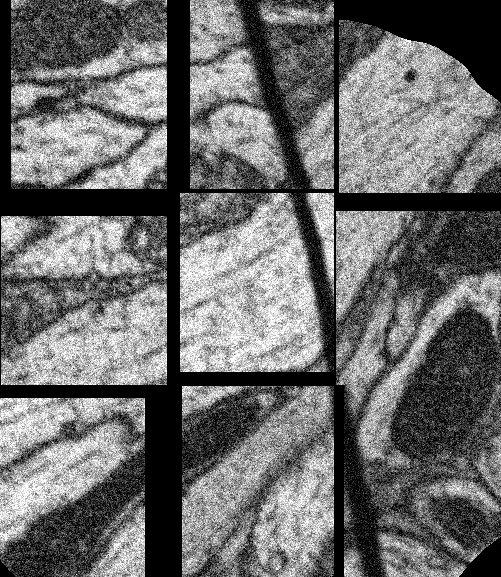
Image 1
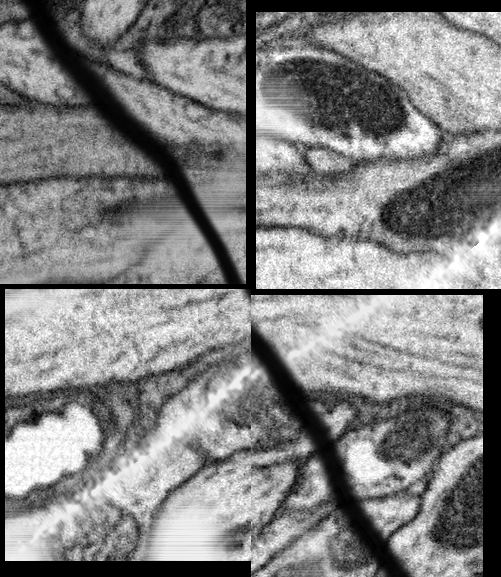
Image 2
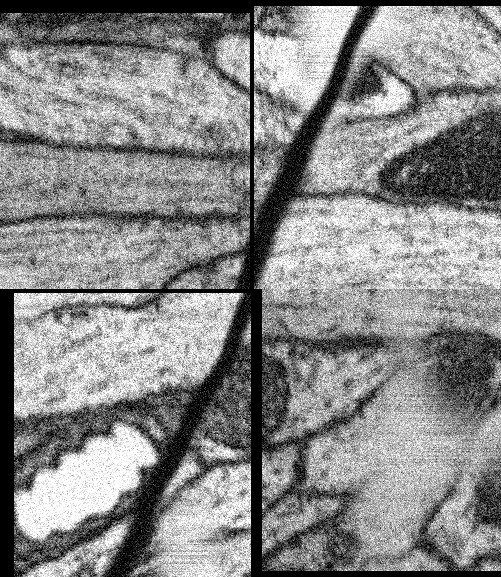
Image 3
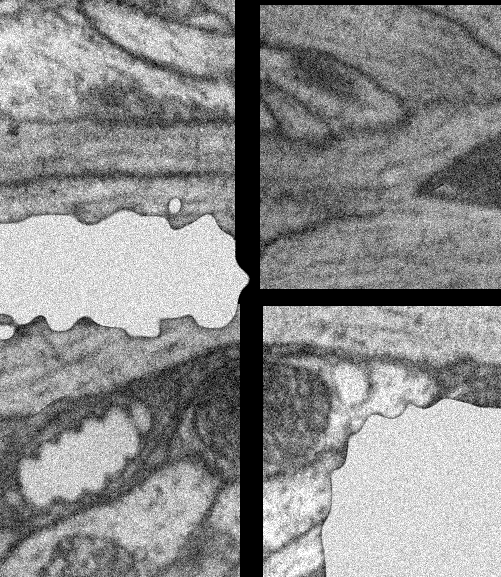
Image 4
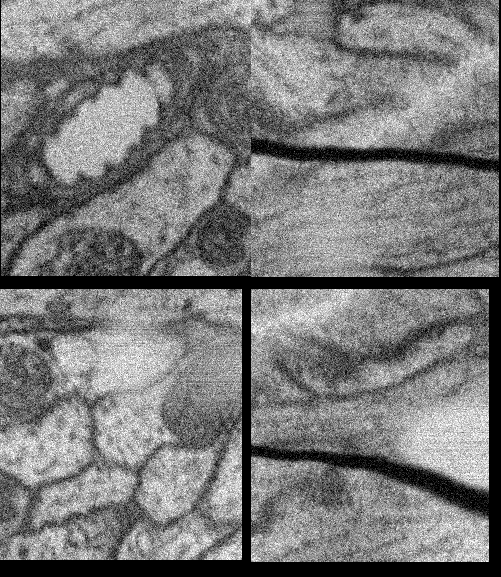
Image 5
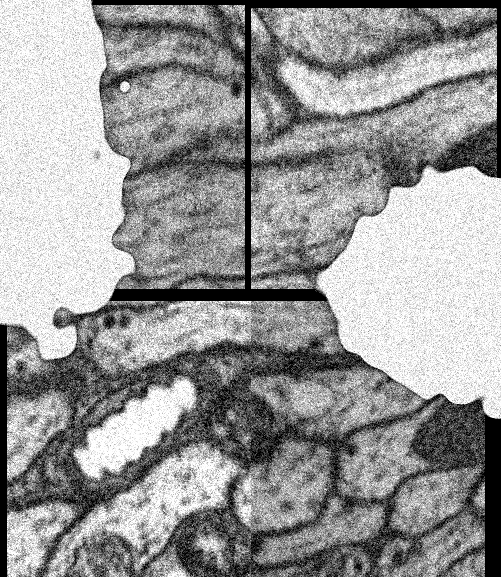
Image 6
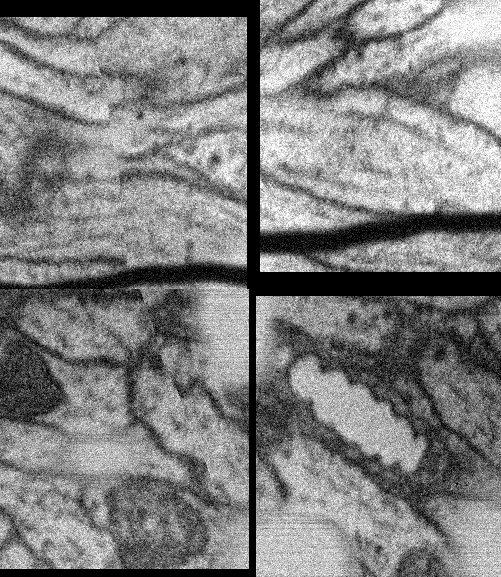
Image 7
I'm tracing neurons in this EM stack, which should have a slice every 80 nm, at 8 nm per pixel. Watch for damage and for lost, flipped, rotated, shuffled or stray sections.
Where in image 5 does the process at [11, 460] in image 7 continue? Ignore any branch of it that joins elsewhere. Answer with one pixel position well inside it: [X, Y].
[172, 481]

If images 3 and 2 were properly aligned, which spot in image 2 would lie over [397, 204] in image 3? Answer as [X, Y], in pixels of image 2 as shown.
[400, 245]

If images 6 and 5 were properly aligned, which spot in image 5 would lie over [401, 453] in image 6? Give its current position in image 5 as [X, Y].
[158, 420]

